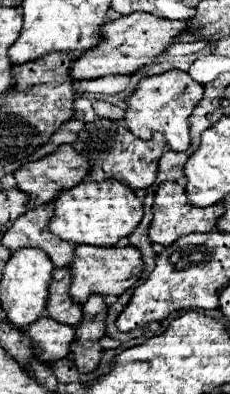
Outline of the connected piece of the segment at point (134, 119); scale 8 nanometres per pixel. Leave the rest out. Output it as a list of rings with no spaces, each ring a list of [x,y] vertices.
[[[166,70],[154,76],[144,76],[138,82],[138,88],[126,98],[124,122],[128,130],[142,140],[148,140],[152,138],[154,132],[160,132],[164,134],[172,150],[178,150],[178,152],[186,150],[190,146],[188,116],[192,114],[192,108],[202,98],[202,92],[204,92],[202,84],[192,80],[188,72],[182,72],[182,70]]]

